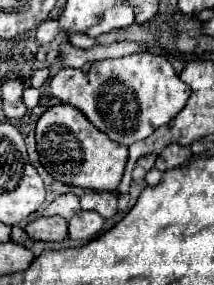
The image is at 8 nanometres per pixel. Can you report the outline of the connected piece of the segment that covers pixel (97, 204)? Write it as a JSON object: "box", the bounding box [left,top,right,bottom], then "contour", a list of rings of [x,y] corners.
{"box":[80,192,118,218],"contour":[[[86,192],[80,196],[80,204],[82,210],[94,210],[104,218],[112,218],[118,210],[118,196],[114,192]]]}

